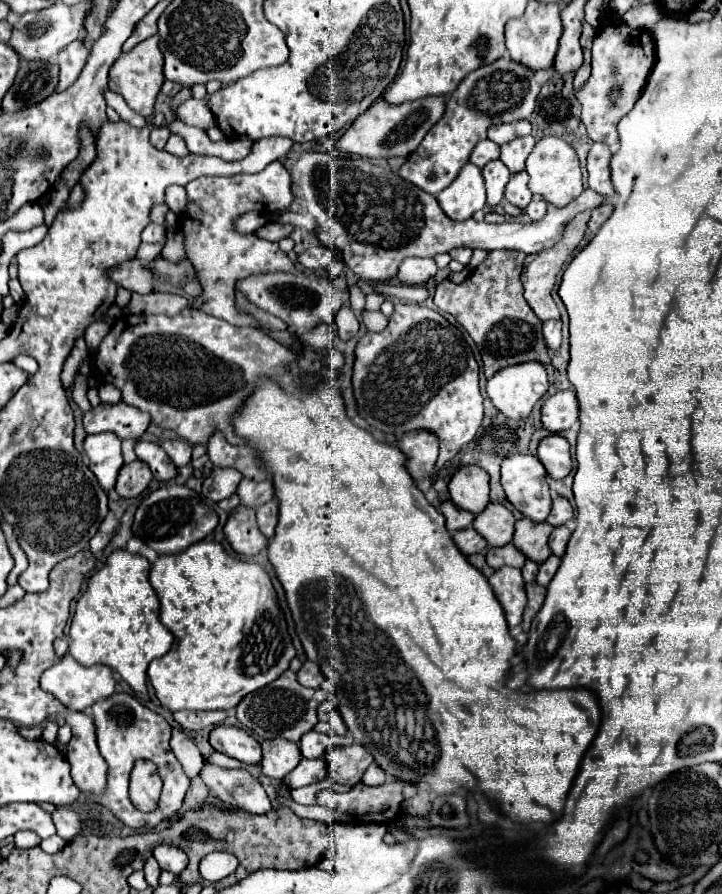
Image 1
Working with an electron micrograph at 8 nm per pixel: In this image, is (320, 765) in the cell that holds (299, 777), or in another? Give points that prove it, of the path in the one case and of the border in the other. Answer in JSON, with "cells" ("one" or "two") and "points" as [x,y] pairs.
{"cells":"one","points":[[309,772]]}

